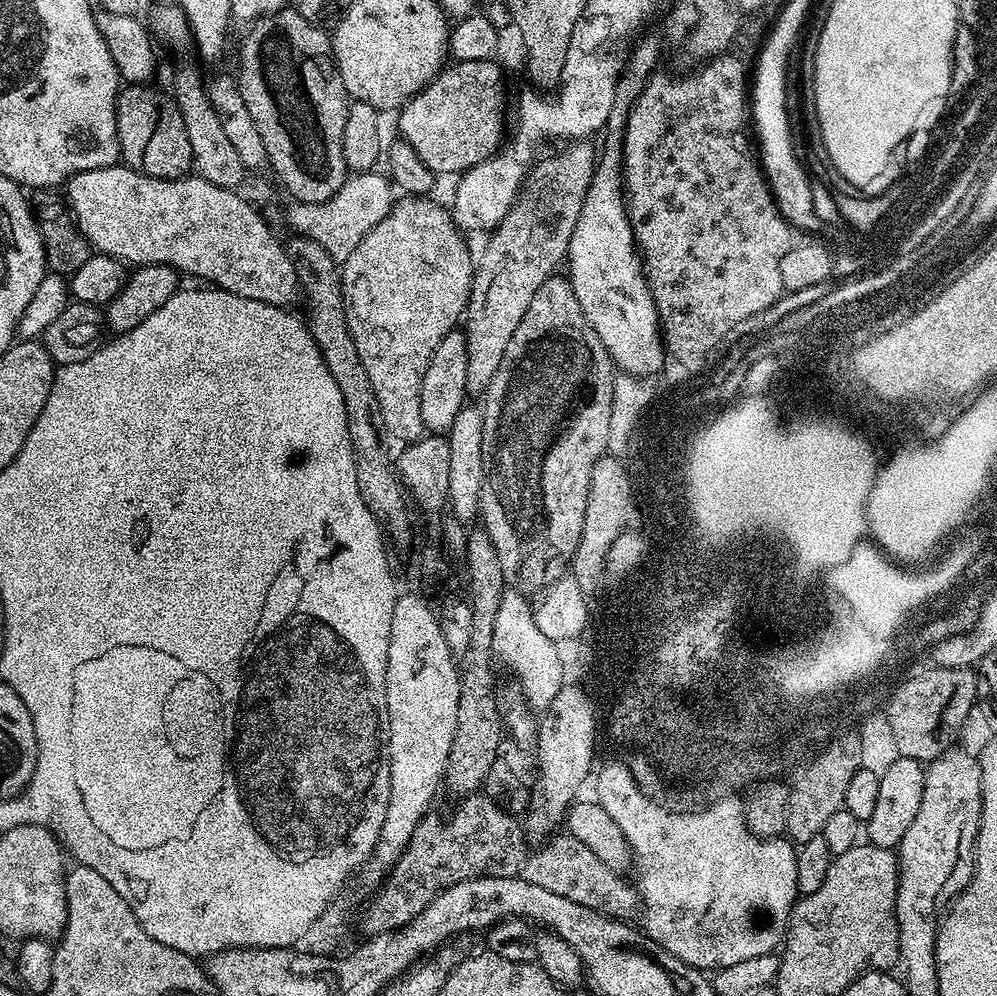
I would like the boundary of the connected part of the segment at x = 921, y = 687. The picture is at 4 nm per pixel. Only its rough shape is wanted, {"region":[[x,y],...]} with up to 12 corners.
{"region":[[937,668],[892,700],[906,758],[940,759],[978,700],[972,668]]}

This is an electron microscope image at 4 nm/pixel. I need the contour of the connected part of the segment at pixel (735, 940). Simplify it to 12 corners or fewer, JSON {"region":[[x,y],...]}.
{"region":[[627,772],[628,837],[644,935],[701,970],[775,953],[797,849],[740,808],[665,816]]}

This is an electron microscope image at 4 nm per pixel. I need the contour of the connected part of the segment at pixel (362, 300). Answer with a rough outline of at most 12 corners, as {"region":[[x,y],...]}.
{"region":[[400,198],[342,261],[389,437],[421,439],[422,374],[474,256],[449,209]]}

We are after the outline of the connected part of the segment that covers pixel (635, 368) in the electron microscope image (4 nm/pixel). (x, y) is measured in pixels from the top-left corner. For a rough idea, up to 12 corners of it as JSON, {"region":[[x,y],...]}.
{"region":[[570,238],[566,275],[613,365],[664,365],[660,315],[628,240]]}

